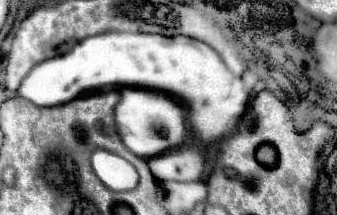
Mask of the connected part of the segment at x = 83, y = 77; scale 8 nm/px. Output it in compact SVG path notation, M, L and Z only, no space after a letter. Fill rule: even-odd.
M115 32L85 38L71 52L37 64L27 74L27 78L21 82L17 94L21 98L33 102L35 106L61 106L61 104L67 104L73 98L77 98L81 92L103 90L103 88L121 88L121 86L133 86L133 88L139 86L139 88L147 88L147 90L167 92L167 94L181 98L183 104L187 106L189 124L191 124L193 134L197 136L197 144L169 150L165 156L157 156L157 158L149 160L149 168L157 178L177 180L177 182L201 180L201 176L205 172L205 152L207 152L209 144L221 142L237 132L241 118L243 118L247 104L249 104L249 94L251 94L249 88L243 84L243 80L239 76L235 76L225 66L221 56L205 42L199 42L199 40L193 40L187 36L167 38L161 34L115 34Z

